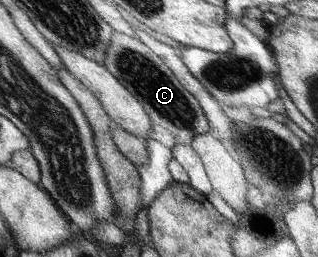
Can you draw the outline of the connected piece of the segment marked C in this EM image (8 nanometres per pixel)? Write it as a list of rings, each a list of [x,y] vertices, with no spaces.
[[[115,31],[106,52],[105,66],[142,103],[150,115],[153,126],[149,138],[173,149],[176,144],[192,144],[197,135],[210,131],[209,119],[199,99],[178,79],[170,66],[161,61],[161,57],[153,53],[138,37]]]

